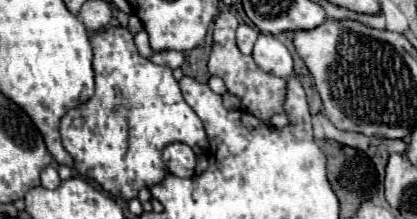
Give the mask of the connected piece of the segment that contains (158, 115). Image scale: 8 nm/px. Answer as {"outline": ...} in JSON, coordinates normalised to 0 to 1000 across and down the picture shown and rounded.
{"outline":[[[257,123],[257,132],[242,132],[237,151],[228,151],[228,160],[218,169],[218,205],[223,205],[228,434],[223,434],[199,489],[170,498],[170,507],[161,507],[161,516],[151,525],[151,543],[146,543],[146,635],[151,635],[156,689],[161,689],[161,699],[175,717],[175,735],[180,735],[180,772],[185,772],[199,808],[213,808],[213,817],[233,826],[233,836],[237,836],[257,881],[266,881],[271,900],[285,900],[285,909],[295,909],[295,918],[309,918],[309,909],[329,900],[333,863],[343,863],[343,854],[367,854],[367,845],[376,845],[381,826],[391,826],[391,808],[400,799],[400,781],[396,781],[396,753],[391,753],[391,735],[386,735],[386,699],[391,699],[391,680],[396,680],[405,653],[415,653],[415,644],[444,653],[444,662],[453,662],[472,708],[482,708],[482,699],[496,689],[501,644],[496,644],[496,607],[492,607],[492,589],[487,589],[482,543],[477,543],[477,534],[468,525],[468,507],[444,470],[444,452],[439,452],[439,434],[434,434],[434,406],[429,406],[429,379],[420,370],[410,315],[405,315],[405,306],[391,306],[391,297],[372,297],[372,288],[362,288],[357,269],[338,260],[338,251],[329,242],[329,215],[324,215],[324,196],[319,196],[319,160],[309,151],[309,132],[300,132],[300,123]]]}

